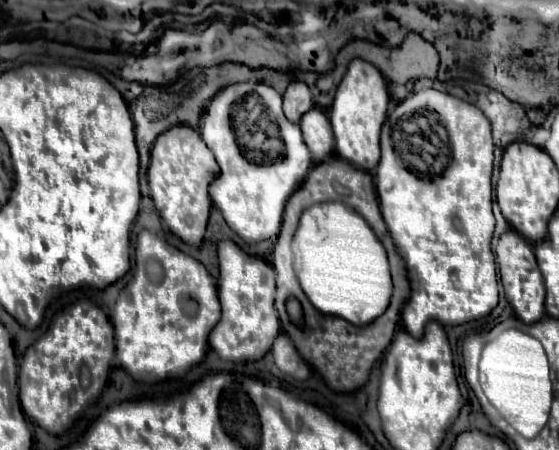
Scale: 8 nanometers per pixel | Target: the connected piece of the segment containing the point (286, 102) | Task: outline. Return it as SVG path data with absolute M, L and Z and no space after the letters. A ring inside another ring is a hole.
M291 82L283 94L283 112L291 122L299 122L313 108L313 96L303 82Z

